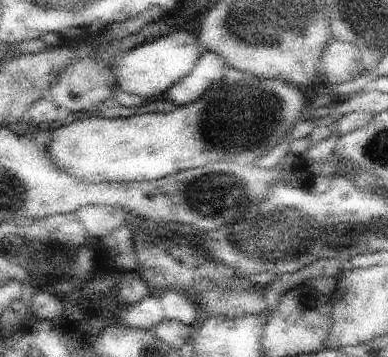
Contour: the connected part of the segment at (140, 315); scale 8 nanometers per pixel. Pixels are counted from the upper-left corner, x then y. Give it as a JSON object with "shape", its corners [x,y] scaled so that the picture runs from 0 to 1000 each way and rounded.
{"shape":[[[384,826],[358,854],[335,866],[302,910],[397,930],[402,910],[420,896],[423,866],[415,840]]]}

